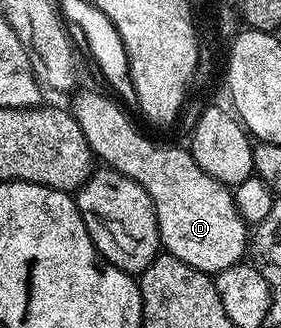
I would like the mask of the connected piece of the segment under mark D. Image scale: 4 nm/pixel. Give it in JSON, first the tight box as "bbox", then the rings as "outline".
{"bbox":[69,88,249,276],"outline":[[[79,88],[70,98],[69,113],[77,120],[81,132],[85,132],[85,140],[96,159],[129,176],[129,180],[137,180],[149,192],[159,225],[159,240],[166,253],[212,276],[244,261],[249,226],[239,215],[234,193],[206,174],[193,160],[190,149],[162,146],[146,138],[127,119],[128,111],[114,97],[106,98],[99,90]]]}

